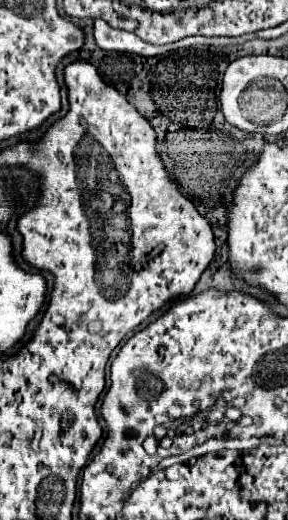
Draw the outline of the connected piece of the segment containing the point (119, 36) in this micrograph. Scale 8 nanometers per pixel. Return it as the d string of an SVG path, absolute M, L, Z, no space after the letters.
M102 19L94 21L94 39L96 45L104 51L116 51L116 53L136 53L136 55L156 55L166 53L168 47L156 47L150 43L144 43L134 33L126 33L120 29L112 29Z

